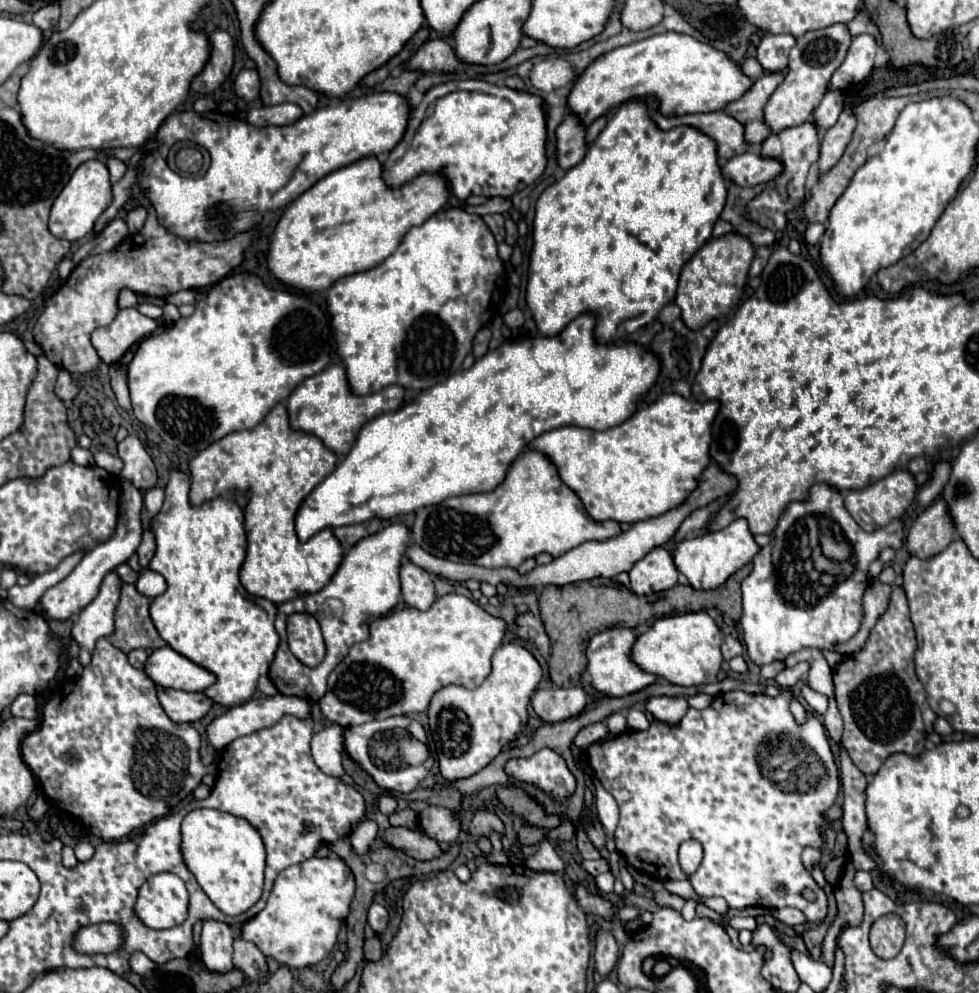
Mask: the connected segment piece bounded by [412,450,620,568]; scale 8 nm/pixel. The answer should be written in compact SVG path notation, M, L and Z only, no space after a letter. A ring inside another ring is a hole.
M524 450L508 468L506 478L498 488L484 494L466 494L446 498L444 502L428 508L420 508L416 512L416 520L412 526L412 540L436 558L448 558L452 562L472 562L482 564L486 568L518 568L526 558L538 556L540 552L548 552L554 558L580 546L588 540L608 540L620 534L620 524L614 520L596 522L592 520L584 508L580 506L578 496L560 480L554 464L536 450Z

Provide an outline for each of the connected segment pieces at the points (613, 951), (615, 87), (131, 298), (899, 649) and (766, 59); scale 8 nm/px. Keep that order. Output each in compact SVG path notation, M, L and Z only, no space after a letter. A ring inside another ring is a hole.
M608 930L596 932L596 950L594 950L596 970L606 976L618 962L618 944Z
M664 32L598 56L574 82L566 106L578 116L582 126L590 126L614 106L644 96L658 98L660 114L684 116L692 112L724 110L724 106L740 98L748 86L752 86L752 80L744 76L724 52L698 42L692 36Z
M120 290L118 294L118 306L120 308L128 308L128 306L138 306L138 300L136 300L136 294L132 290Z
M894 588L888 610L876 620L866 646L858 654L850 654L844 662L834 670L834 686L836 686L836 702L838 710L844 718L844 736L842 746L850 752L852 762L870 778L882 766L882 762L896 754L904 752L910 756L918 756L924 750L924 742L928 732L932 732L932 722L936 720L934 712L926 708L926 692L914 672L914 652L916 652L916 636L914 626L908 612L906 594L902 588Z
M764 34L764 40L756 48L756 60L768 72L782 72L788 64L788 52L796 44L790 34Z

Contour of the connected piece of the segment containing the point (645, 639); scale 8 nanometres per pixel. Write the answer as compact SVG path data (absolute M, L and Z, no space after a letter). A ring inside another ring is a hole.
M690 612L658 618L644 634L640 634L630 650L632 662L648 674L668 680L678 686L700 686L714 682L720 666L722 634L716 622L706 612Z

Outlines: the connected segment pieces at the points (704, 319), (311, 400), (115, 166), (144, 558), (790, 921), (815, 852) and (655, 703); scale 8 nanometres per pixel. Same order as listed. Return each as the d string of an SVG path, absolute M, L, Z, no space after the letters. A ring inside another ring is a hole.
M726 234L722 238L708 240L682 268L678 294L674 302L680 306L682 322L690 330L704 328L710 320L726 316L740 300L744 284L748 280L748 268L754 258L754 246L742 234Z
M328 366L320 374L306 378L288 398L288 416L290 416L290 428L300 430L306 434L312 434L324 442L328 450L332 450L336 456L346 456L352 448L352 442L356 440L358 430L370 422L372 418L398 410L404 400L404 388L402 386L388 386L376 394L368 396L354 396L346 382L346 372L342 366Z
M108 158L106 166L110 170L110 182L118 182L124 176L124 172L126 172L126 164L124 162L118 162L114 158Z
M144 532L144 534L142 534L142 542L140 542L140 546L138 546L138 558L140 558L140 566L142 566L142 568L148 566L148 562L150 562L152 556L154 556L154 552L156 552L156 542L154 542L154 538L152 538L152 532Z
M780 908L780 910L772 910L772 915L779 921L784 922L784 924L788 924L788 926L804 926L804 924L808 924L808 920L806 920L806 916L800 912L800 910L796 910L796 908Z
M812 846L804 848L802 860L804 860L804 866L806 866L806 868L812 868L814 864L820 862L820 850L818 850L818 848L812 848Z
M658 696L658 698L650 698L646 702L646 710L650 710L654 714L656 720L668 722L668 724L676 724L682 720L682 716L688 712L688 700L686 698L666 698L666 696Z

